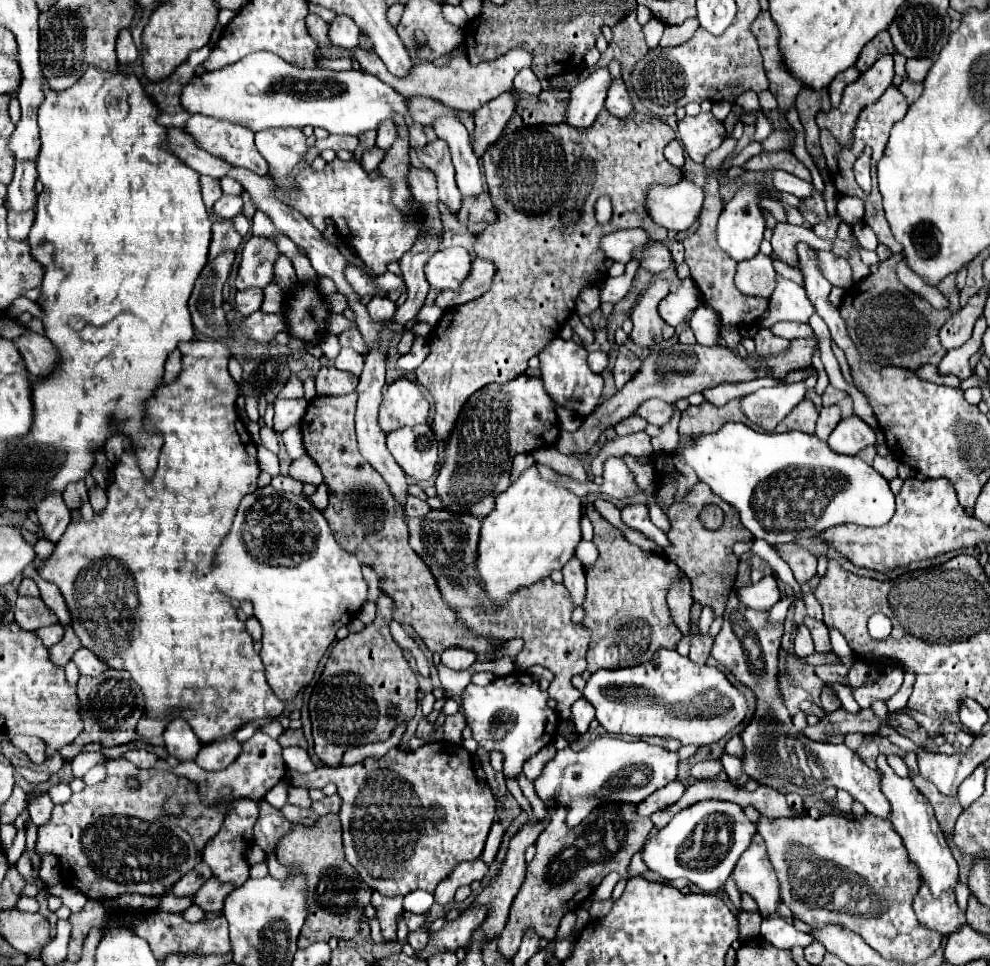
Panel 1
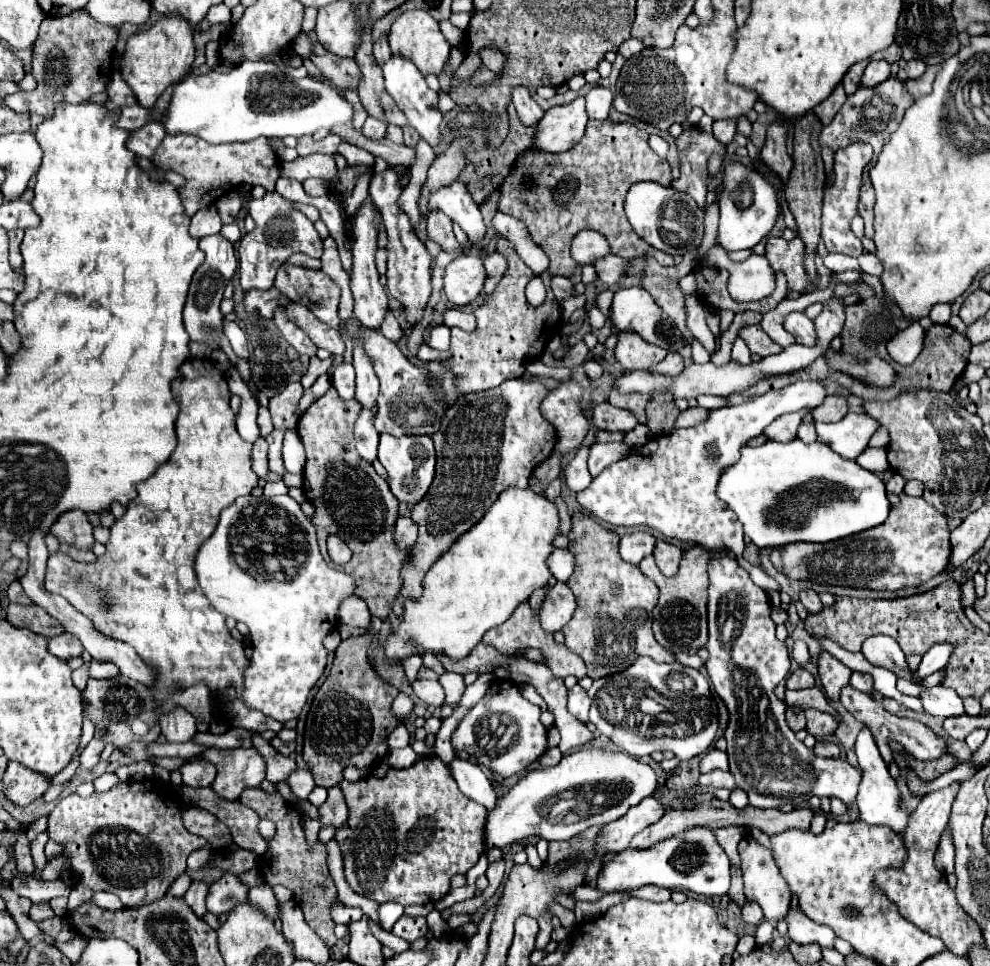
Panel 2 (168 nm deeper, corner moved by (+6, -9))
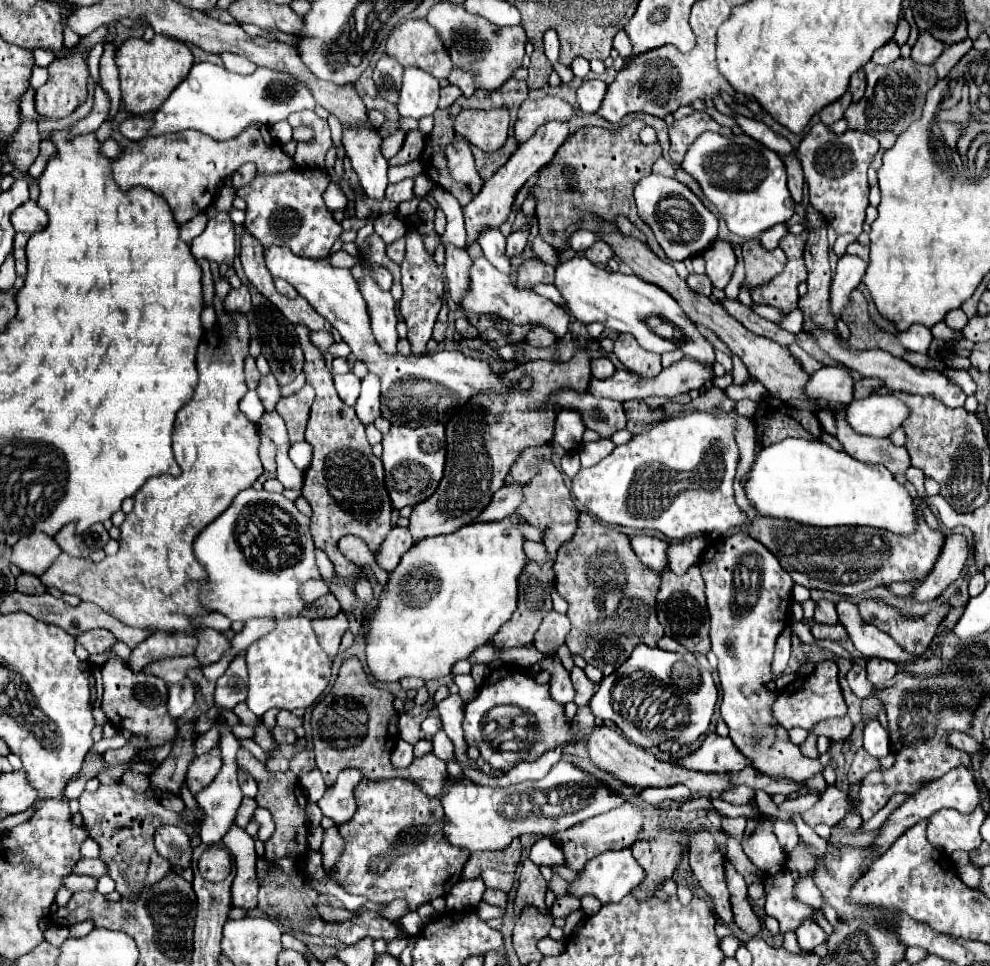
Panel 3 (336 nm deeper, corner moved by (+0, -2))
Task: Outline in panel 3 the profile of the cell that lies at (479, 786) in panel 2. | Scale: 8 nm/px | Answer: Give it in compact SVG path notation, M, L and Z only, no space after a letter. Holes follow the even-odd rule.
M449 694L445 700L441 700L437 704L437 710L441 714L441 722L443 728L447 732L447 736L451 738L453 746L455 746L455 760L459 762L459 766L471 768L471 760L467 756L467 742L463 738L463 730L461 730L461 720L463 720L463 700L457 694Z

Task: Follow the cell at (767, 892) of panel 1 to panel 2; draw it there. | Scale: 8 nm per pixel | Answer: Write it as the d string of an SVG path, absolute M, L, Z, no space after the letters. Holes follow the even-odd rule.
M745 835L739 841L739 857L741 857L741 869L743 869L743 879L745 879L745 897L749 901L757 901L765 913L765 919L771 923L777 923L785 917L789 903L791 903L791 891L785 883L785 879L781 879L779 867L775 865L775 859L771 855L769 849L765 849L763 845L759 845L753 837Z

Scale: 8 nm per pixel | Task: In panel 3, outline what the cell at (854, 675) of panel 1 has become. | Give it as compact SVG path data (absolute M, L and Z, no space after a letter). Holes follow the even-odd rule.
M867 660L867 678L875 684L875 686L885 686L889 684L891 678L895 678L897 674L897 666L891 664L889 660Z

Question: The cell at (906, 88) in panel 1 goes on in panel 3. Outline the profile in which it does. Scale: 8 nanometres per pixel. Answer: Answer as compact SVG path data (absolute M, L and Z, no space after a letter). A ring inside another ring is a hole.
M971 38L959 42L959 44L955 44L955 46L947 46L947 48L943 50L943 54L933 62L933 68L937 70L937 78L947 76L947 72L949 72L949 70L959 62L959 58L961 58L963 54L967 54L969 50L971 50Z

